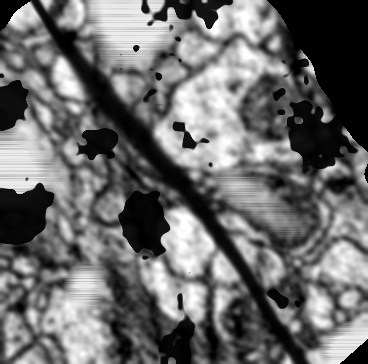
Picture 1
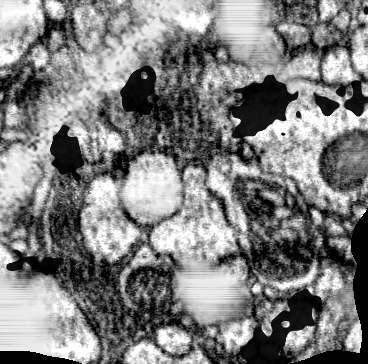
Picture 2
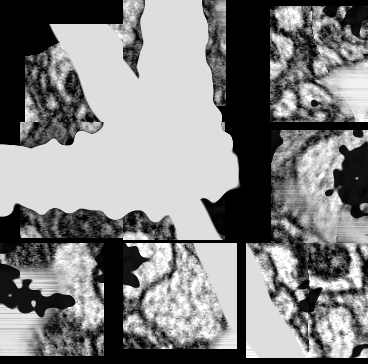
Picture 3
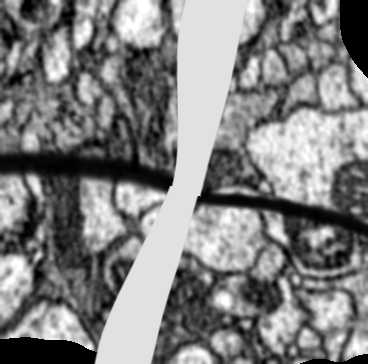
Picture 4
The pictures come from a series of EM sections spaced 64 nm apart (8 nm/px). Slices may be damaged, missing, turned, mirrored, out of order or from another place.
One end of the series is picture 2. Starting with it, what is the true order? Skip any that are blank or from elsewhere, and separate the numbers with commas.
2, 1, 4, 3

